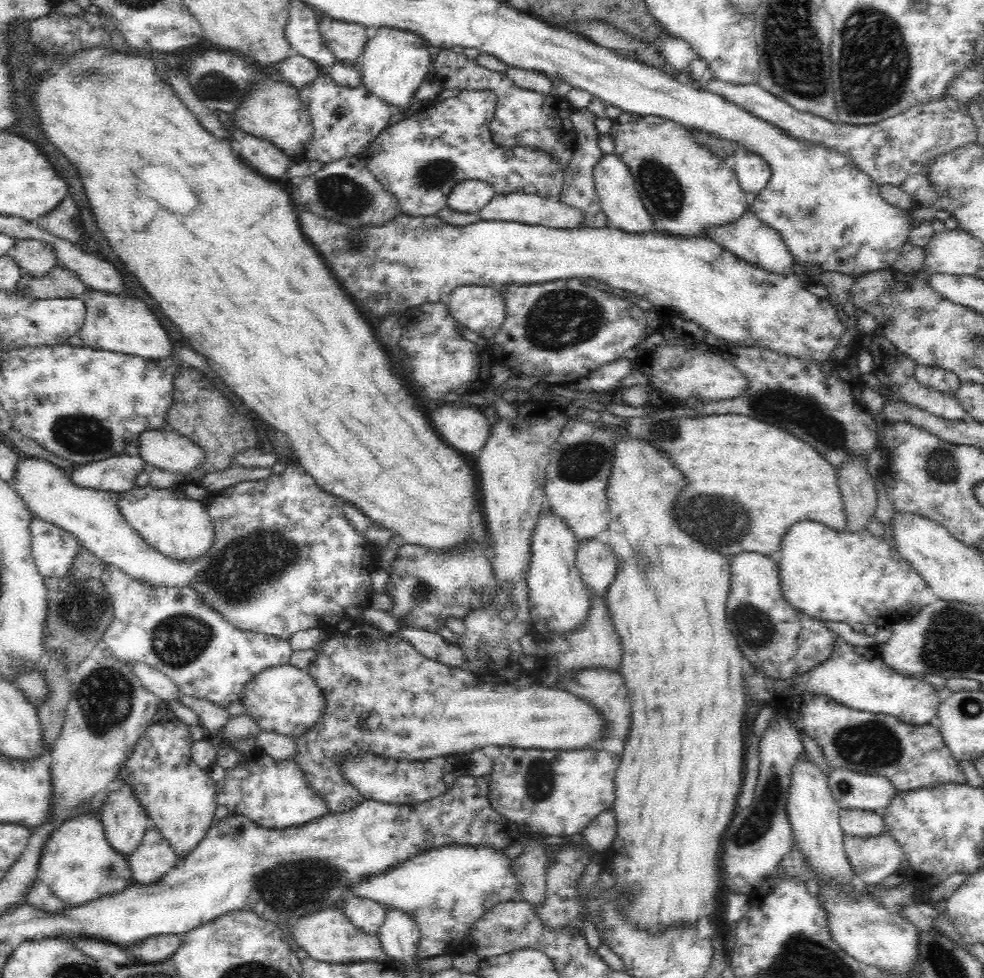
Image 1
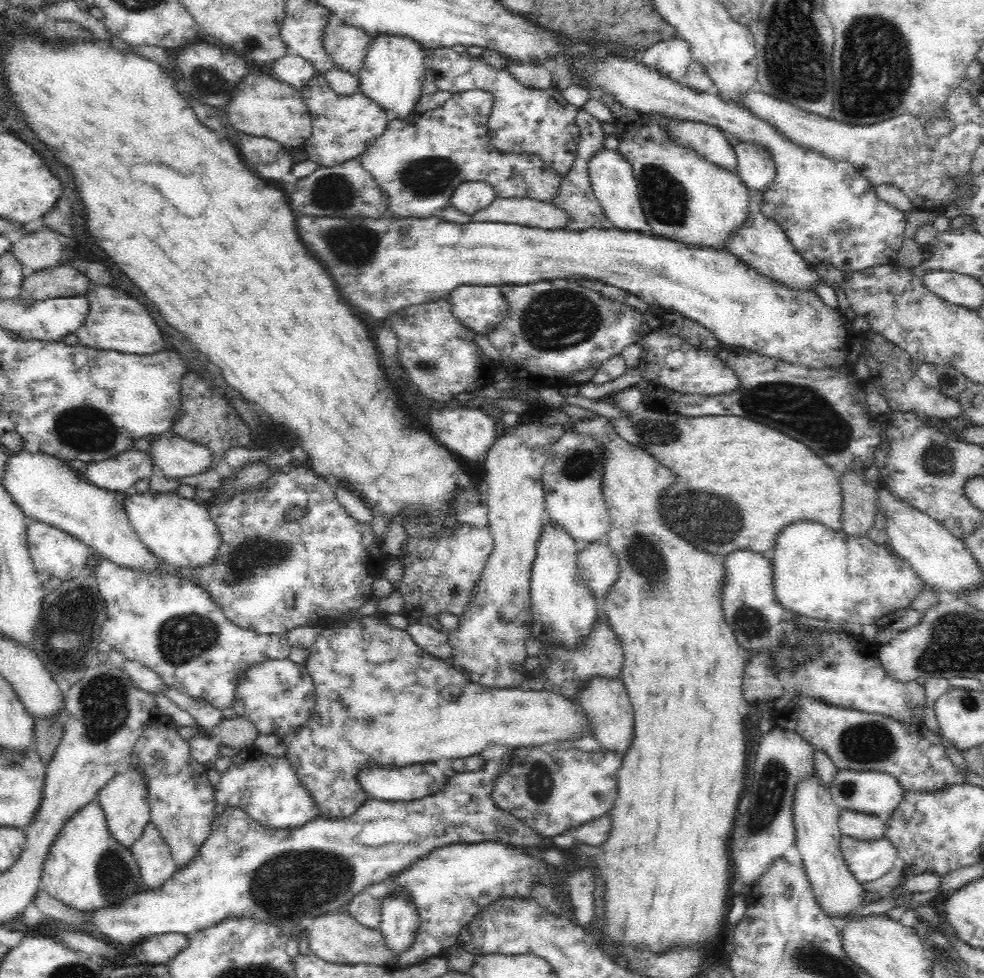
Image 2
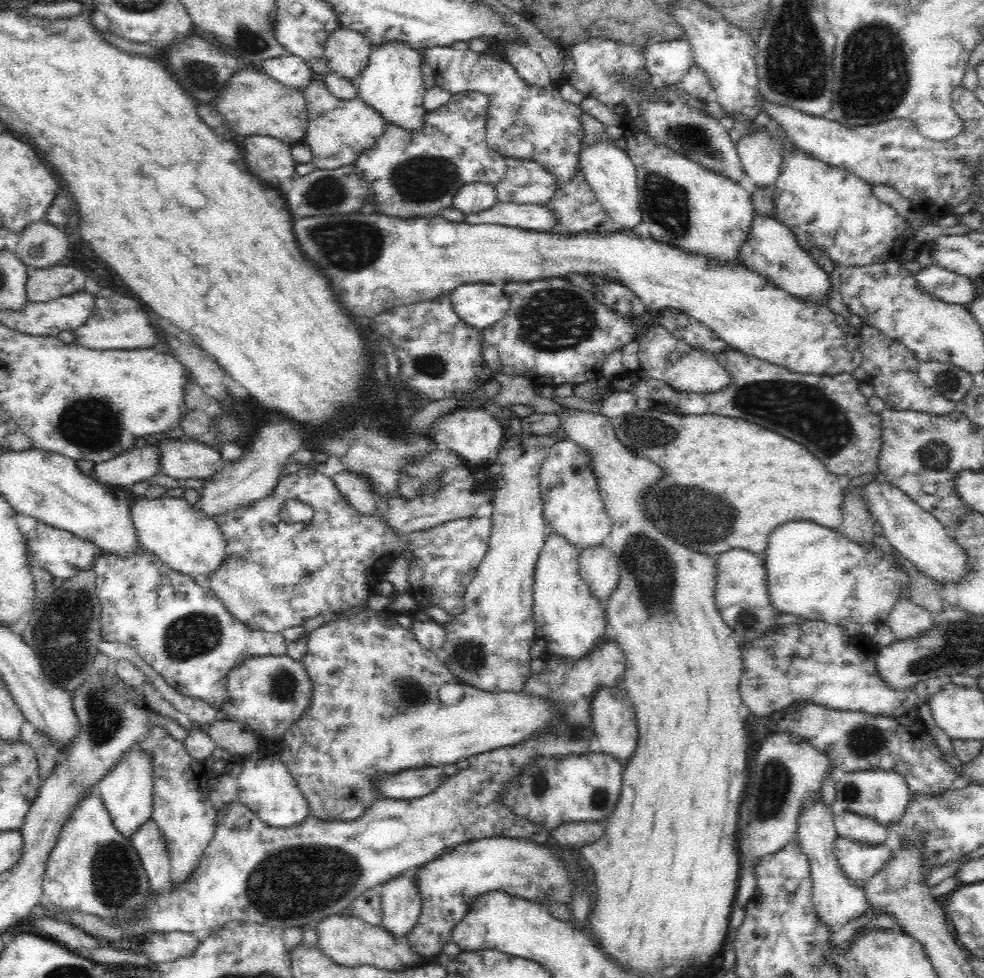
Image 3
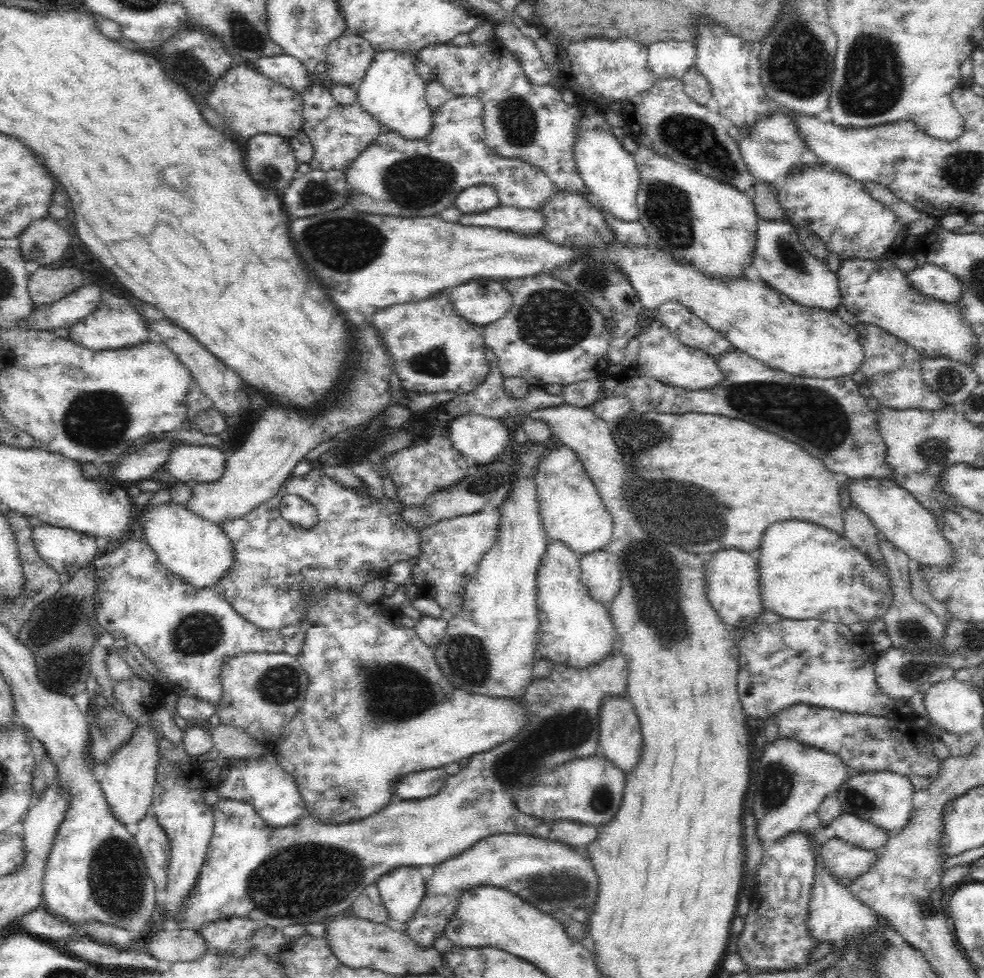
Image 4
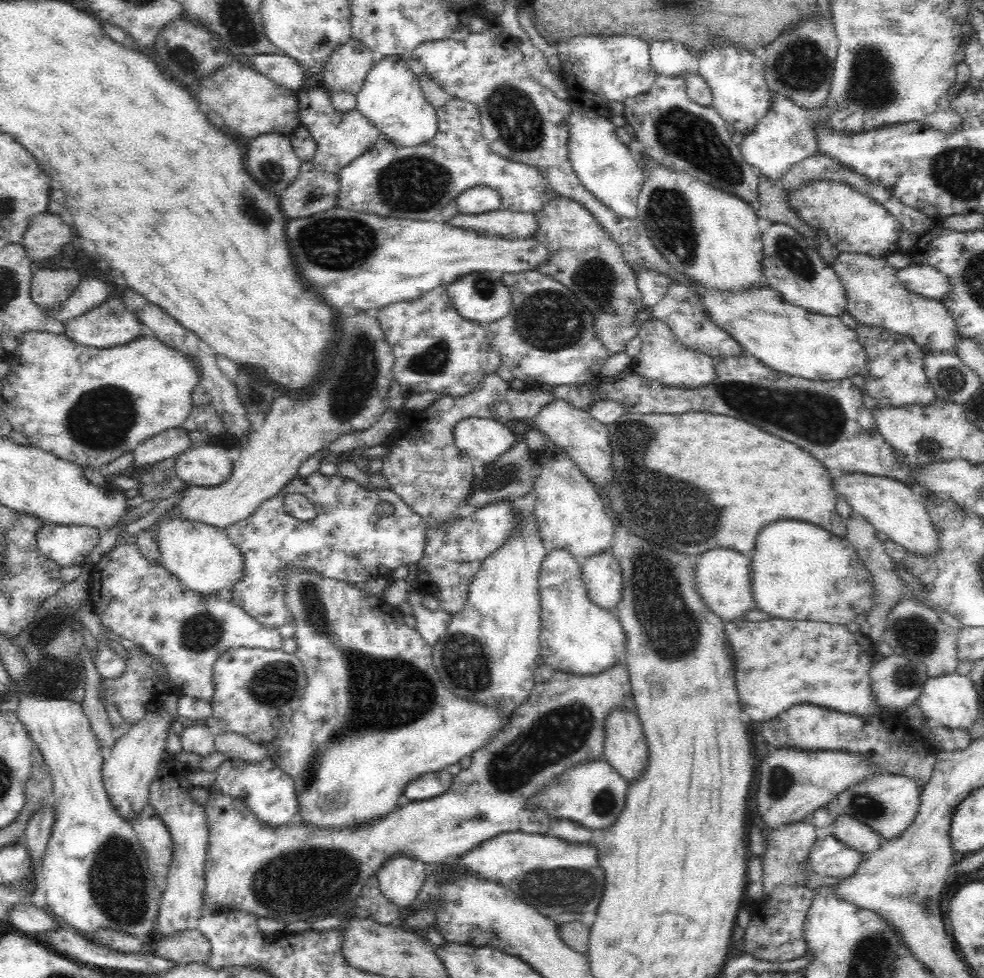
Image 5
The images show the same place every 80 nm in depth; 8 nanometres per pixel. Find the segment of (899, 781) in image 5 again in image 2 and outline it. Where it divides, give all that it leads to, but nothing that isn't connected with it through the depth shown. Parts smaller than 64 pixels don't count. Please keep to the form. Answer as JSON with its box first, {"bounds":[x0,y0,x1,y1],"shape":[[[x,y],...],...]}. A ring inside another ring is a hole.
{"bounds":[829,770,905,822],"shape":[[[876,770],[863,772],[839,771],[832,781],[829,793],[838,810],[846,809],[866,813],[880,818],[882,822],[886,822],[904,800],[905,790],[903,786],[900,786],[897,778],[884,772],[877,772]]]}

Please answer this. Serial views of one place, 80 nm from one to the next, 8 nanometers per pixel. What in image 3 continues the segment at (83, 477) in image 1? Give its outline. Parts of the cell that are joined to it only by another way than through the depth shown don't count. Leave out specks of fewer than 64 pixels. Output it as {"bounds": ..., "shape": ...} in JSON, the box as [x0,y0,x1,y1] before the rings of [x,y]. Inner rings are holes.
{"bounds":[92,444,161,488],"shape":[[[132,444],[120,456],[101,462],[92,473],[100,483],[131,488],[136,482],[148,480],[160,472],[161,450],[157,444]]]}

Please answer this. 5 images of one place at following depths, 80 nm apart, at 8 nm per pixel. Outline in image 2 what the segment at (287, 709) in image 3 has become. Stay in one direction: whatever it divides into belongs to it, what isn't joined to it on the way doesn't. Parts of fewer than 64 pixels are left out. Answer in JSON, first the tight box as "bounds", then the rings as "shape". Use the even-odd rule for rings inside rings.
{"bounds":[230,658,315,738],"shape":[[[289,658],[268,659],[244,670],[236,682],[235,698],[230,709],[234,711],[234,716],[246,717],[260,735],[286,738],[310,718],[315,703],[315,687],[304,665],[295,664]]]}

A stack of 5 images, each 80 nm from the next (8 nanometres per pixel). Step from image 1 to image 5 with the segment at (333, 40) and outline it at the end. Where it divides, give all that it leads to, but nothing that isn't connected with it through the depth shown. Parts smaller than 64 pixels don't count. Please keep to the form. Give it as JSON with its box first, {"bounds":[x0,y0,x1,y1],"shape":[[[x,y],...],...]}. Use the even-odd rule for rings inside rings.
{"bounds":[319,38,375,96],"shape":[[[352,38],[328,58],[319,79],[321,87],[330,94],[344,91],[357,96],[375,63],[372,51]]]}

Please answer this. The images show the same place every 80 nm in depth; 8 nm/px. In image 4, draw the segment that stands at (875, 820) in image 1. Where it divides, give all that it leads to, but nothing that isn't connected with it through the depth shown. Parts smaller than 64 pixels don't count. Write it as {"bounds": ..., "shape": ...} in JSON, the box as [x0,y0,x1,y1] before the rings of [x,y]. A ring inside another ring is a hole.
{"bounds":[831,812,889,851],"shape":[[[844,812],[831,822],[831,826],[836,838],[862,850],[880,851],[889,837],[879,826]]]}

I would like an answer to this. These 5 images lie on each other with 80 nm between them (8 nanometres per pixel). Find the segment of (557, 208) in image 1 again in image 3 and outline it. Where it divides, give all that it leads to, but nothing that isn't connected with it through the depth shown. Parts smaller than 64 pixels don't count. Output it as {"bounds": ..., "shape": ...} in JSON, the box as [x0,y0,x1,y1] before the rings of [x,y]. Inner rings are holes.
{"bounds":[464,202,556,232],"shape":[[[497,202],[490,210],[465,214],[464,222],[520,227],[522,230],[546,232],[556,225],[556,218],[547,206],[525,206],[520,203]]]}

